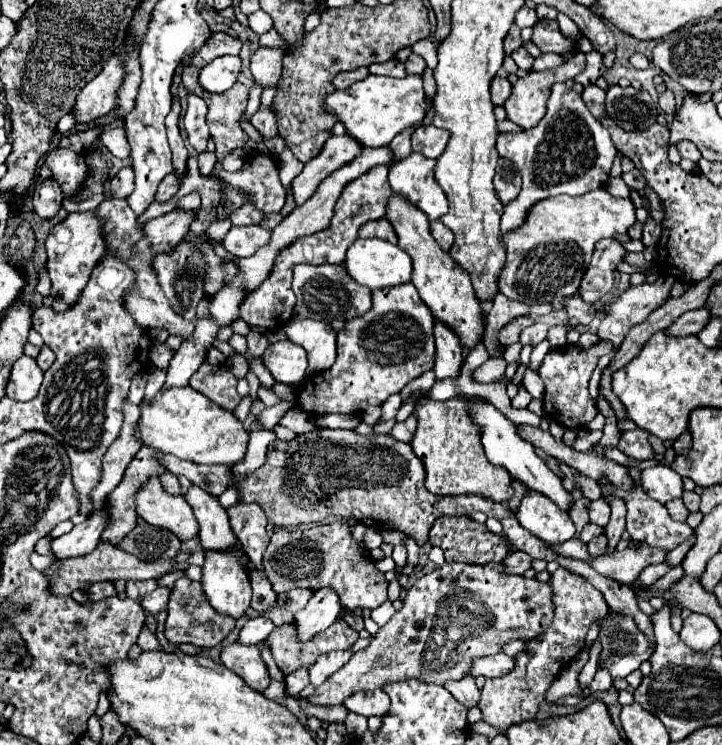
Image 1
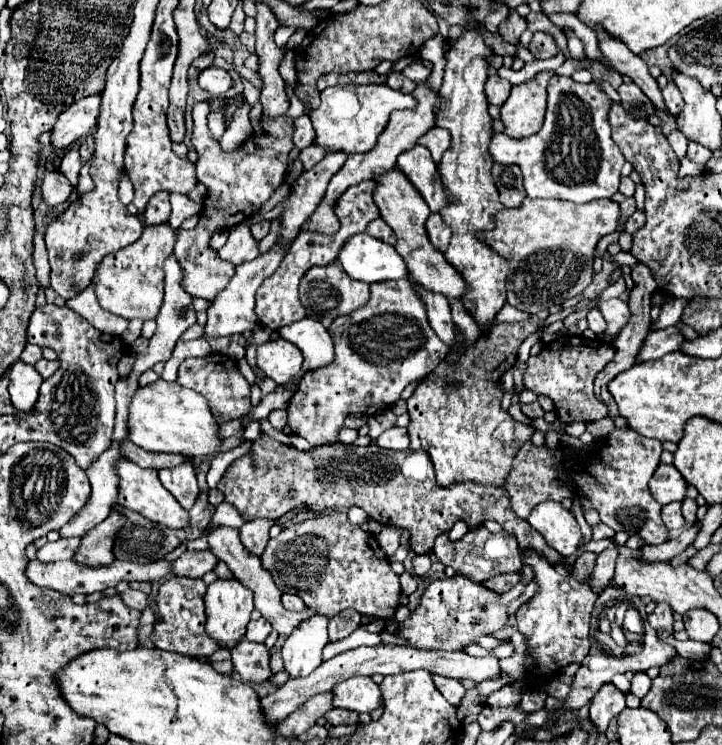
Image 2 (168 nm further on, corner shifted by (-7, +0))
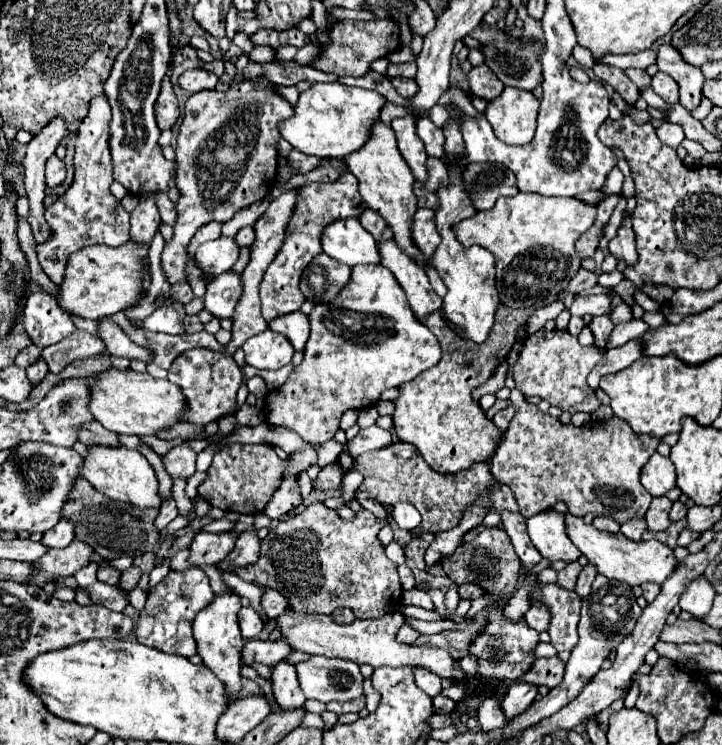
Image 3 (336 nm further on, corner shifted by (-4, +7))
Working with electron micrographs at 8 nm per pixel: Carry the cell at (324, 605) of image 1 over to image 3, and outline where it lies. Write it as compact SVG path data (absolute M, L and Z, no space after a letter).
M282 660L280 664L274 666L272 694L274 694L274 700L278 702L278 706L282 710L300 708L306 702L304 692L298 684L298 678L296 678L296 666L292 662Z

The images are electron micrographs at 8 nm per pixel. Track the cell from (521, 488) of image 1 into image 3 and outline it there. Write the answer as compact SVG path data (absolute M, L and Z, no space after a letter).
M516 388L511 390L509 399L518 410L516 416L510 420L510 426L504 432L494 458L490 460L490 470L498 482L504 482L512 488L520 506L520 514L524 518L530 518L548 506L554 506L558 500L566 502L572 516L580 518L592 512L594 516L602 514L616 520L618 524L624 524L632 518L646 516L652 496L640 484L640 472L650 456L656 452L660 440L650 438L648 434L636 434L628 426L628 422L616 416L610 420L588 422L580 428L574 424L560 424L558 418L552 418L550 414L540 412L534 404L525 402L524 395Z

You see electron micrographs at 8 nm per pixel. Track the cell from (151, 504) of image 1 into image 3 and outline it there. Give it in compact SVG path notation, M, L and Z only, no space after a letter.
M92 446L88 458L84 458L84 478L98 492L106 494L112 500L132 504L136 508L160 508L162 506L156 470L138 450L128 450L124 446L118 446L118 448Z

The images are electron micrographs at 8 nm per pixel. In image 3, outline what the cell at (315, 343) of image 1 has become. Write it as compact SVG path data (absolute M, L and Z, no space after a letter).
M298 310L298 312L292 312L292 314L280 316L280 318L272 320L272 322L268 324L268 328L274 330L274 332L284 334L284 336L292 342L294 350L304 352L306 342L308 342L308 338L310 338L310 320L308 320L306 314L302 314L302 312Z

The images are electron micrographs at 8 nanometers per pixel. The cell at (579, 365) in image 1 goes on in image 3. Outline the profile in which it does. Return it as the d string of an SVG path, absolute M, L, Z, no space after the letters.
M538 330L524 340L524 348L512 368L516 388L524 396L540 396L552 406L558 406L562 412L594 412L600 406L600 400L588 386L586 378L590 370L604 358L604 354L606 352L598 346L582 346L568 330Z

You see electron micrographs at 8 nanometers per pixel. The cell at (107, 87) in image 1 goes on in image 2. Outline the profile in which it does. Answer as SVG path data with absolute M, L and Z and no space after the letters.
M91 95L67 107L67 111L59 115L55 127L51 129L51 147L55 151L67 149L77 139L87 135L97 125L99 103L101 103L101 97Z

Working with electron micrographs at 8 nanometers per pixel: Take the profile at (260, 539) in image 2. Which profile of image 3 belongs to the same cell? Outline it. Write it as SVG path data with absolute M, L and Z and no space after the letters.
M250 528L250 530L242 532L238 536L234 550L218 566L222 570L226 570L226 568L238 568L238 566L248 566L248 564L256 562L258 556L260 556L260 538L258 538L256 528Z

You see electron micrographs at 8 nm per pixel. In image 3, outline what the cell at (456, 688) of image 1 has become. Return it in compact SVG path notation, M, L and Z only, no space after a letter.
M416 668L416 684L428 694L438 696L442 692L442 678L426 668Z

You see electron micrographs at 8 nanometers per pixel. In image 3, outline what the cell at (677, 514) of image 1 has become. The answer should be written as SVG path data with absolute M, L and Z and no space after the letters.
M666 496L654 498L650 504L650 510L646 514L646 524L650 530L666 530L670 526L670 508L672 508L672 500Z

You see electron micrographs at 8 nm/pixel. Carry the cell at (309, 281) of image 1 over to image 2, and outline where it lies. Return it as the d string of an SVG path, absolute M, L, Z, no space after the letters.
M333 261L333 263L323 265L323 267L311 267L305 273L305 277L301 279L299 295L301 295L301 303L307 311L307 317L311 317L311 319L321 319L321 317L335 319L339 315L347 315L347 313L359 309L361 305L365 305L369 299L369 285L363 281L351 279L343 271L339 261Z

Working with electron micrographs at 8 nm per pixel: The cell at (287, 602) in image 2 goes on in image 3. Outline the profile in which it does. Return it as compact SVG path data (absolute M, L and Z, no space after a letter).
M268 588L264 592L264 596L262 596L262 606L264 606L268 618L274 620L274 618L278 618L288 608L288 598L284 594L280 594L278 590Z

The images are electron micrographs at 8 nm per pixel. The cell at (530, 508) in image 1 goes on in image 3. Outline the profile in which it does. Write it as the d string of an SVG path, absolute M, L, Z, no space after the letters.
M548 508L528 518L528 534L532 544L538 548L538 552L544 558L552 562L556 560L574 562L580 556L580 550L574 546L574 542L566 534L564 520L566 516L562 512L556 512L554 508Z

